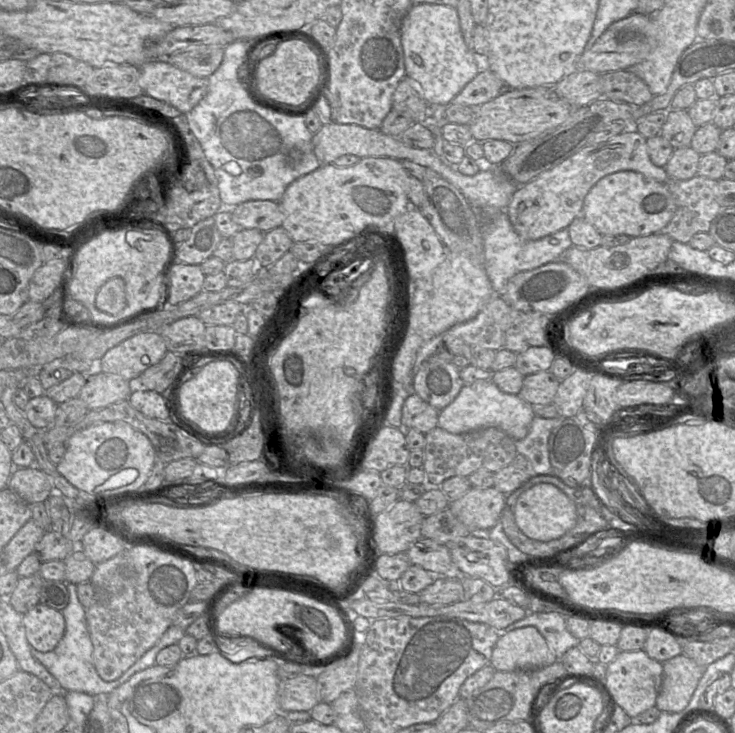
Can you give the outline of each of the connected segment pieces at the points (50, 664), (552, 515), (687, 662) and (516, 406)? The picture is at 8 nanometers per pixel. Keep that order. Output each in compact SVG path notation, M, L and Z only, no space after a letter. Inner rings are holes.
M66 583L69 592L69 603L61 612L65 619L65 633L50 652L39 652L31 647L31 654L34 659L41 663L49 673L57 679L61 692L81 692L93 697L106 697L114 689L118 688L129 680L135 673L155 665L157 653L172 644L178 644L180 639L186 634L186 629L171 625L161 636L158 642L149 649L140 659L138 659L122 676L111 682L106 682L98 675L93 664L93 644L90 639L85 608L77 597L77 585Z
M538 483L524 491L517 499L514 518L519 529L530 539L547 542L571 530L577 520L577 505L558 487Z
M683 653L662 664L663 680L655 707L661 712L680 712L689 704L706 667L698 665Z
M491 379L478 380L472 384L464 384L456 398L439 411L437 426L453 434L496 427L512 439L521 440L528 434L534 417L533 405L519 394L501 391Z

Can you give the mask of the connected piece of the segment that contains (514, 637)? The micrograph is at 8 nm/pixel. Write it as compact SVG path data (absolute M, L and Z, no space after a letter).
M534 626L499 633L490 661L496 671L533 670L558 660Z

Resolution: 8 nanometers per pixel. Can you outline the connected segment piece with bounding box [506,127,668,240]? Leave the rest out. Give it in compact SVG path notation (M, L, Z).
M628 127L627 131L603 143L593 144L581 149L552 169L541 173L526 184L518 186L506 207L507 215L515 231L524 239L537 240L564 228L568 228L576 217L582 215L583 202L587 193L598 180L608 174L630 170L638 172L646 178L654 179L657 182L666 183L668 178L666 170L652 163L648 154L646 140L647 139L633 127Z

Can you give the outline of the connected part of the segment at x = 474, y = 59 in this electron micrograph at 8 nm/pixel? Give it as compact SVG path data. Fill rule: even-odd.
M442 3L414 4L400 28L406 78L414 80L423 98L431 104L449 104L454 97L482 71L482 61L466 44L462 36L457 9Z

